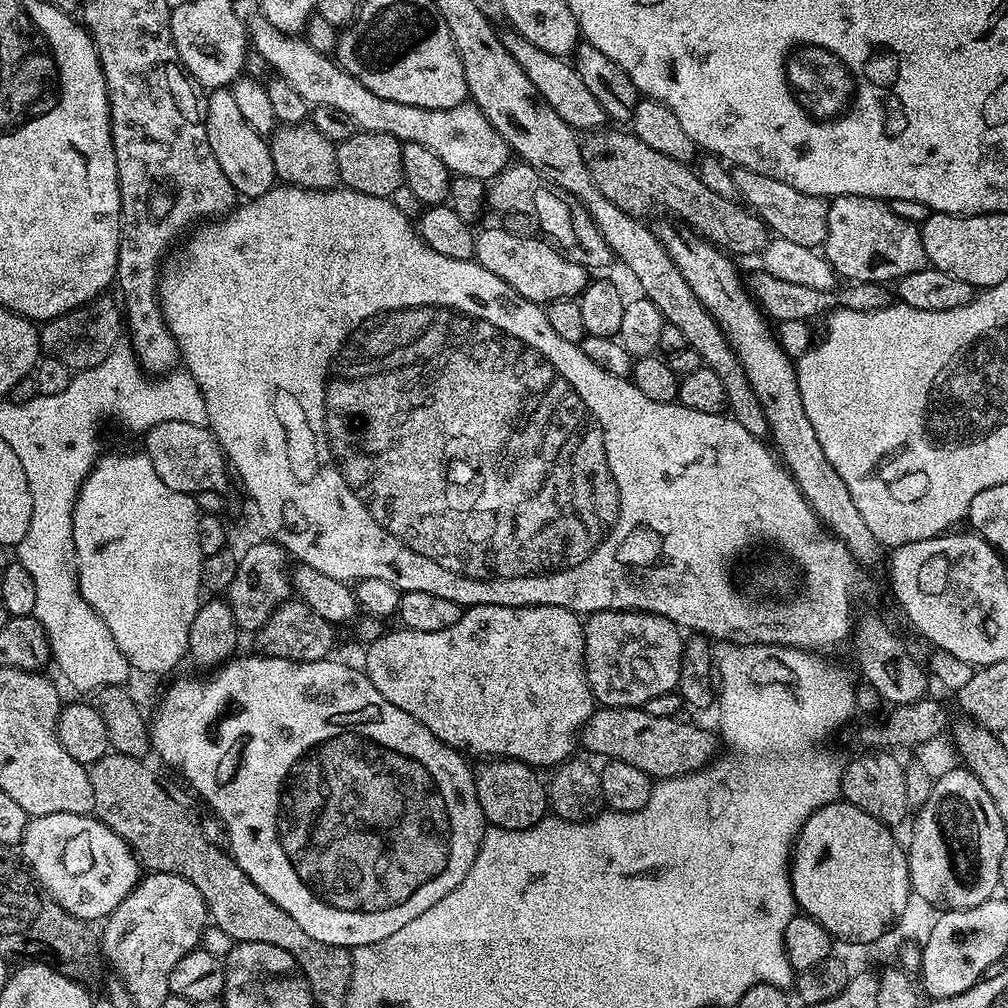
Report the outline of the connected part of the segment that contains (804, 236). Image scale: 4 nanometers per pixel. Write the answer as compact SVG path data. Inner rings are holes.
M733 167L731 176L743 203L764 221L769 233L786 242L794 242L797 246L819 249L823 245L828 229L829 206L825 197L802 194L802 190L786 186L786 182L778 182L778 178L766 178L766 174L758 174L758 170Z

